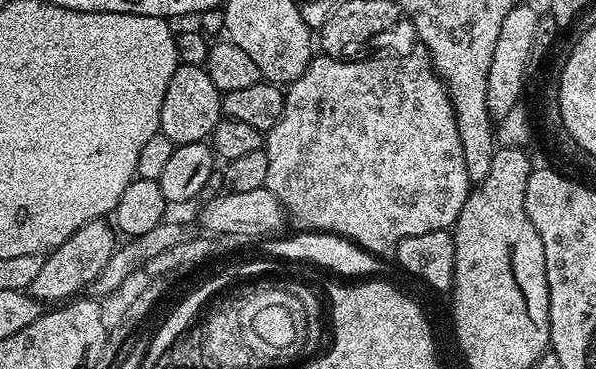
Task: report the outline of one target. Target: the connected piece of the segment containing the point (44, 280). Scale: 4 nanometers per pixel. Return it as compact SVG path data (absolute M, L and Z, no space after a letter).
M92 218L84 226L77 228L77 232L73 232L73 236L65 240L65 244L44 257L41 272L37 272L33 279L30 296L43 304L62 304L82 295L91 283L97 280L98 274L113 256L117 247L115 238L117 239L117 234L112 223L102 218Z

